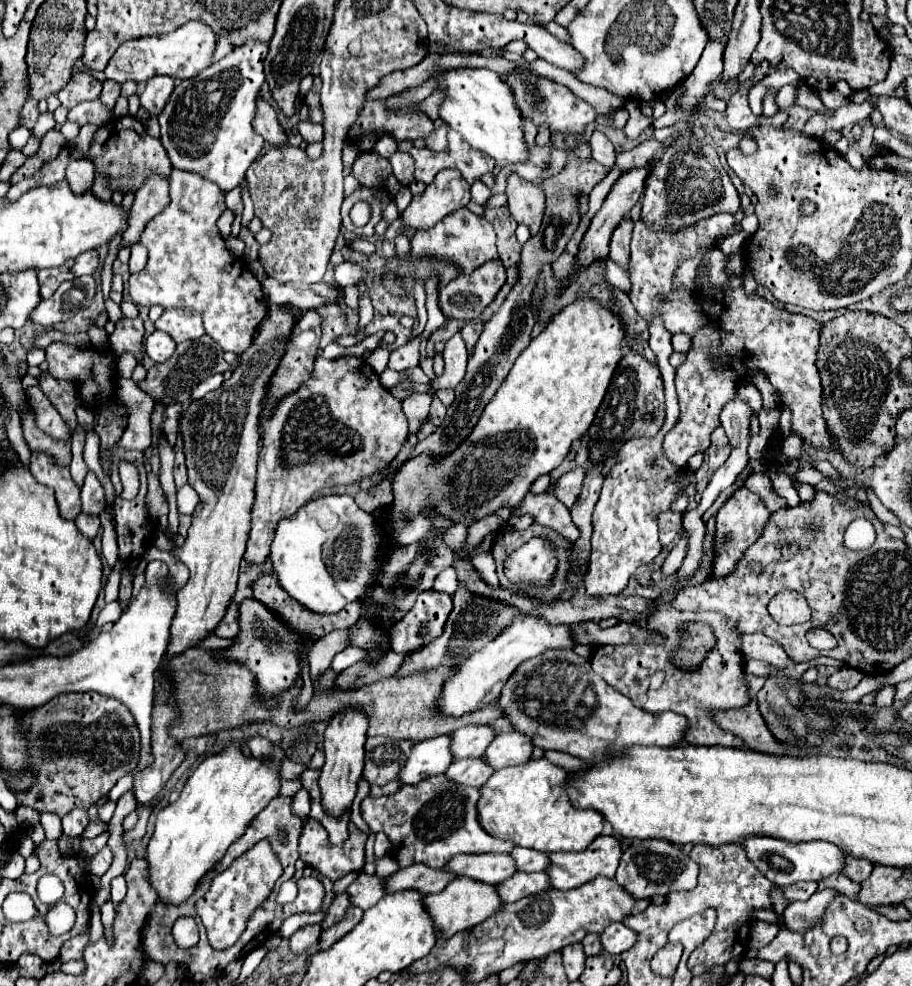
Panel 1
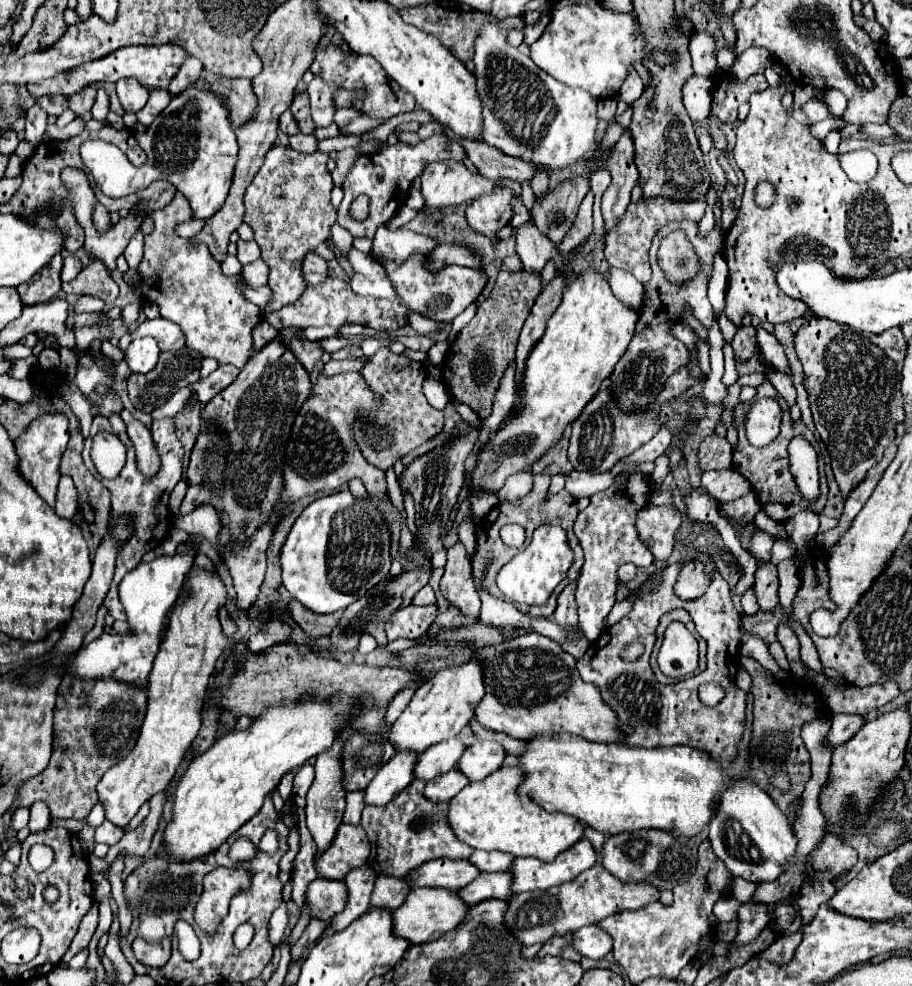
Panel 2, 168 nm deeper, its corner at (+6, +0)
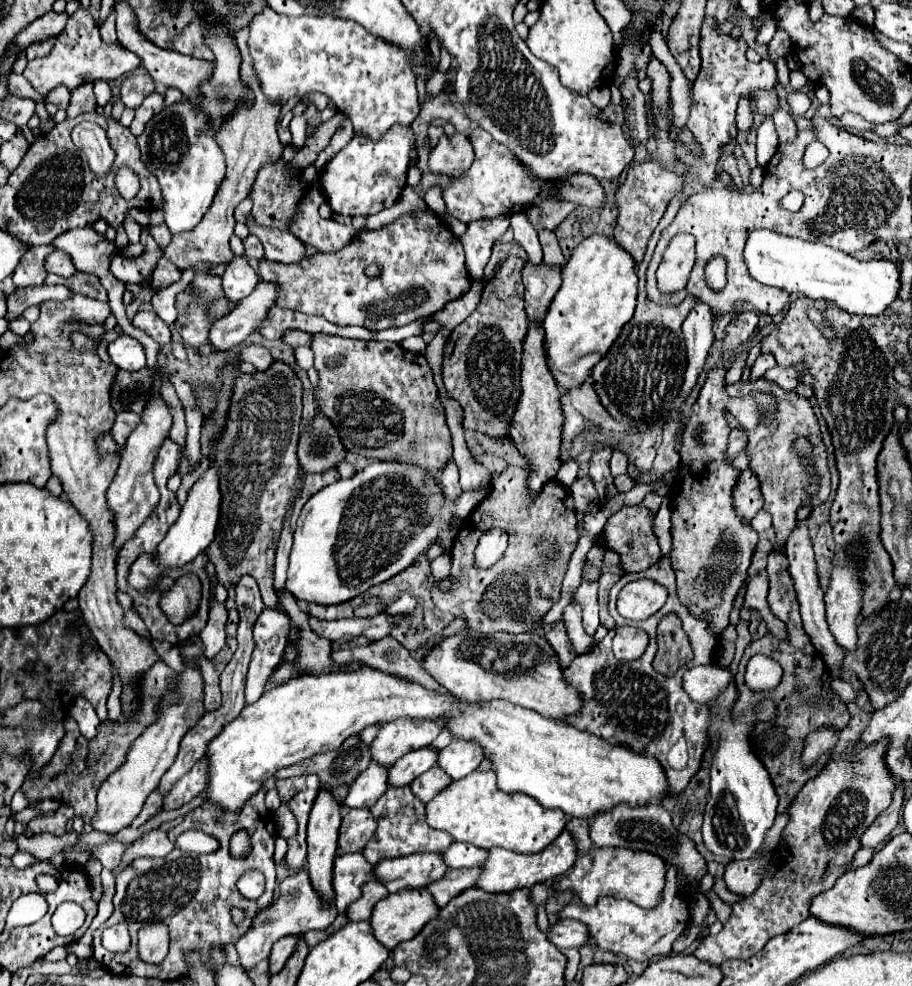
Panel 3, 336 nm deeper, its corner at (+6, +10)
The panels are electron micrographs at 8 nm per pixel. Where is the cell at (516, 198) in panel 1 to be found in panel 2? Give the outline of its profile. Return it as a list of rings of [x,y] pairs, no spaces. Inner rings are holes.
[[[531,224],[521,226],[517,232],[517,254],[521,256],[525,272],[541,276],[541,272],[549,260],[555,262],[555,274],[561,274],[561,270],[563,270],[563,258],[559,256],[555,244],[549,242],[549,238],[545,238]]]

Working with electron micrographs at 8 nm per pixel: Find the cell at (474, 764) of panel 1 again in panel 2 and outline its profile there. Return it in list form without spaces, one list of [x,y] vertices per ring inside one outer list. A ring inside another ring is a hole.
[[[455,768],[455,770],[449,770],[447,774],[441,774],[435,780],[427,782],[423,792],[425,792],[425,798],[429,798],[431,802],[445,802],[445,800],[451,800],[467,784],[469,784],[469,780]]]

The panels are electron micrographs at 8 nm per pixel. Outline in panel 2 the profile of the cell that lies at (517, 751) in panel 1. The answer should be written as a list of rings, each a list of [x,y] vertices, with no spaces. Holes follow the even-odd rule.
[[[479,740],[461,754],[457,762],[457,770],[461,770],[461,774],[465,774],[471,782],[477,782],[489,776],[491,772],[495,772],[501,766],[503,758],[505,758],[503,746],[491,740],[485,742]]]

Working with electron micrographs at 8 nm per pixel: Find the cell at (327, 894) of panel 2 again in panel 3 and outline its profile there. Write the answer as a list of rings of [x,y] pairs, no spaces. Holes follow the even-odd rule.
[[[305,870],[285,878],[279,884],[277,896],[273,900],[273,904],[269,906],[269,912],[261,912],[261,916],[257,916],[257,924],[253,924],[253,928],[241,936],[241,940],[235,944],[239,958],[241,958],[241,966],[245,970],[253,968],[257,962],[261,962],[263,958],[267,958],[271,954],[271,946],[281,938],[281,936],[289,936],[289,934],[305,934],[307,930],[325,930],[327,926],[333,924],[333,920],[337,918],[337,908],[335,908],[335,900],[325,902],[321,898],[321,894],[311,886],[309,874]]]

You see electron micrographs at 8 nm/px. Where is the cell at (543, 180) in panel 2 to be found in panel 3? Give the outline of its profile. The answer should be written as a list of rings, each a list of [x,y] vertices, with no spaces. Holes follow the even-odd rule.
[[[540,229],[538,230],[538,238],[543,250],[543,261],[546,264],[562,266],[567,263],[553,231]]]

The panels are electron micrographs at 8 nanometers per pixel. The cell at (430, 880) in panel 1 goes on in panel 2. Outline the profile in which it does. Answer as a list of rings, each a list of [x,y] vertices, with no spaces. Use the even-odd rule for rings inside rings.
[[[379,876],[375,882],[375,890],[371,894],[371,908],[395,910],[405,902],[407,892],[409,892],[409,884],[405,884],[405,880]]]

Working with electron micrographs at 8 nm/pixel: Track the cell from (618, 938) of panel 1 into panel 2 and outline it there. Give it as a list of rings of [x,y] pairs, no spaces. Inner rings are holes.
[[[585,926],[573,934],[571,946],[587,958],[603,958],[607,952],[611,952],[613,942],[609,940],[609,934],[605,934],[597,926]]]

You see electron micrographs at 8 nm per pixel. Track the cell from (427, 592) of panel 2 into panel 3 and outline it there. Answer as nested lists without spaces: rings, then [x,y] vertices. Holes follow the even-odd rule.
[[[405,592],[399,600],[395,600],[391,606],[389,606],[389,612],[391,614],[399,614],[399,612],[411,612],[413,608],[417,606],[417,598],[409,592]]]

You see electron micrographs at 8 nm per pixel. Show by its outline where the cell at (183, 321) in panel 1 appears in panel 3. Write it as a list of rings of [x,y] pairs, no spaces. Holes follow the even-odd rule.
[[[137,312],[131,322],[135,328],[145,330],[157,344],[163,346],[171,342],[171,328],[155,312]]]

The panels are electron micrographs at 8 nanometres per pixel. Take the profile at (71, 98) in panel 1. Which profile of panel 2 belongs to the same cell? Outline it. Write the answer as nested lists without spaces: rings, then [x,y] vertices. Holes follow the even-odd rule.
[[[87,86],[85,90],[81,90],[81,92],[77,92],[77,94],[73,94],[69,98],[69,110],[75,116],[83,116],[83,114],[87,114],[91,110],[93,102],[95,102],[95,88]]]

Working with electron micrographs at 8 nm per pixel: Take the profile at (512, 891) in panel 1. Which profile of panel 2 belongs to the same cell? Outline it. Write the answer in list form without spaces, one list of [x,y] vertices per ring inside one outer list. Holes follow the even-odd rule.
[[[483,872],[479,874],[469,886],[463,886],[457,894],[461,900],[465,900],[467,906],[475,906],[483,902],[485,898],[509,898],[509,888],[511,888],[511,874],[507,872]]]

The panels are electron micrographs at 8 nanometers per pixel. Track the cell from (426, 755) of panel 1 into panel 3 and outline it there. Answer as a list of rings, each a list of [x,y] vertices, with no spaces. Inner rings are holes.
[[[371,762],[365,772],[357,776],[357,780],[349,786],[349,794],[343,800],[349,808],[369,808],[373,806],[389,788],[387,780],[389,768],[377,762]]]

